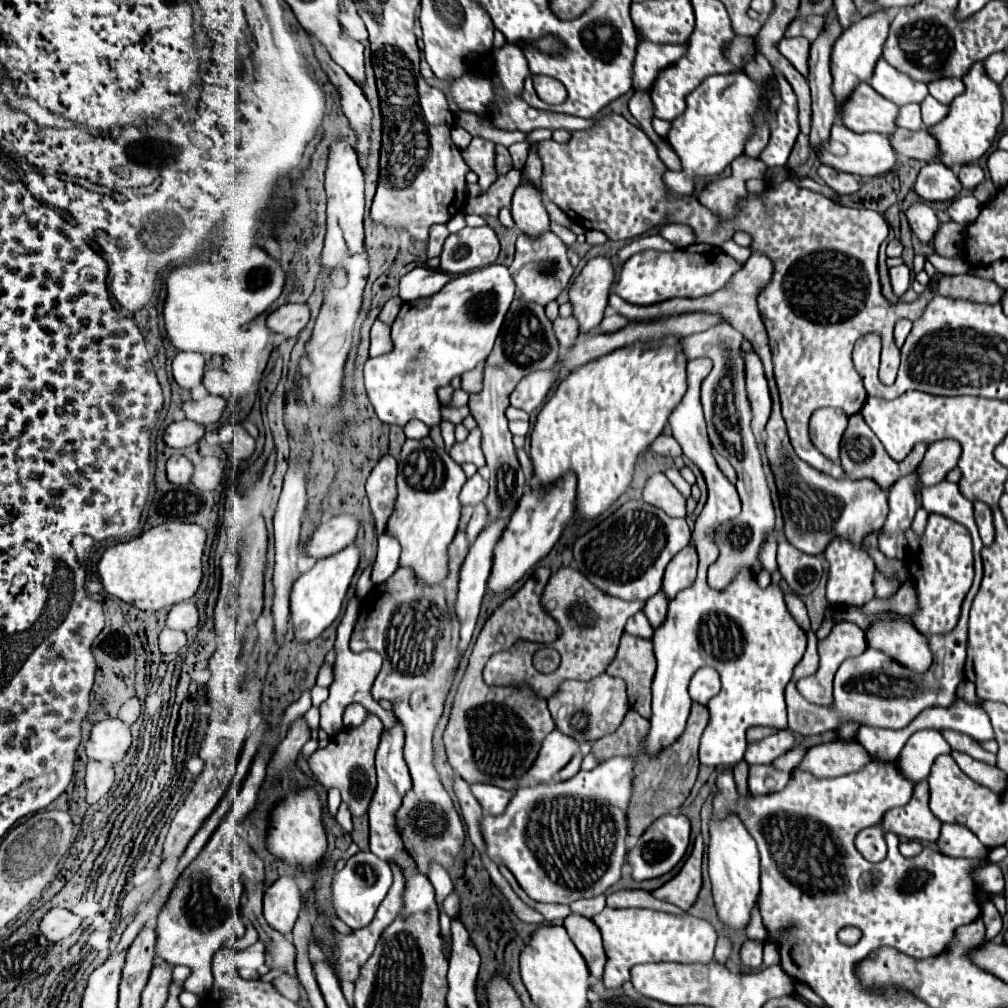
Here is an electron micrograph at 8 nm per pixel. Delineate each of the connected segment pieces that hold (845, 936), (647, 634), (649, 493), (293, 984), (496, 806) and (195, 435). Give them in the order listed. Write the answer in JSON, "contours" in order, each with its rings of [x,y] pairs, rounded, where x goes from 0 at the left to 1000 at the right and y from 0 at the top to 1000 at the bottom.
{"contours":[[[[846,919],[837,920],[831,925],[831,931],[833,934],[840,938],[849,937],[853,933],[854,929],[854,924]]],[[[635,606],[635,608],[631,608],[631,610],[627,610],[627,612],[623,614],[623,618],[621,618],[621,628],[629,630],[629,632],[645,634],[647,628],[649,628],[649,624],[647,624],[647,620],[643,618],[641,610]]],[[[649,469],[643,473],[639,485],[637,485],[637,495],[665,513],[681,513],[681,495],[673,489],[673,485],[661,475],[659,469]]],[[[278,967],[274,971],[270,971],[270,977],[288,993],[298,993],[298,973],[292,971],[292,969],[286,969],[286,967]]],[[[474,777],[474,779],[466,779],[468,789],[474,793],[474,797],[478,799],[478,803],[486,809],[496,809],[504,795],[508,793],[508,785],[490,781],[490,779],[482,779],[482,777]]],[[[177,418],[177,420],[169,420],[163,428],[163,439],[171,445],[183,445],[188,443],[192,439],[196,439],[202,432],[202,424],[192,420],[192,418]]]]}

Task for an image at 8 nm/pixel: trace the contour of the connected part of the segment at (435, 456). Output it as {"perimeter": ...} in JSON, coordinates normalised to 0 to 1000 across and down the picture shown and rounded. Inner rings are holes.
{"perimeter":[[[427,434],[403,436],[395,455],[395,493],[391,509],[383,517],[383,529],[395,535],[399,543],[395,561],[409,564],[419,578],[437,578],[444,572],[444,541],[456,517],[454,489],[460,477],[458,463],[440,445],[435,445]]]}

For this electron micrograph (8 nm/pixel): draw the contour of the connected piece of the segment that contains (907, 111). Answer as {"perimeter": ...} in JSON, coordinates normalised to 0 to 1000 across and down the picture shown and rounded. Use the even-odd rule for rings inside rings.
{"perimeter":[[[897,104],[891,110],[891,126],[903,128],[903,130],[911,130],[915,128],[915,118],[913,118],[913,104]]]}

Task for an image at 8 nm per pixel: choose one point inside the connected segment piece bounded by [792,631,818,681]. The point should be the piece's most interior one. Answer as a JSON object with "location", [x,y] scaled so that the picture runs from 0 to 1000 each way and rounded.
{"location":[803,659]}

